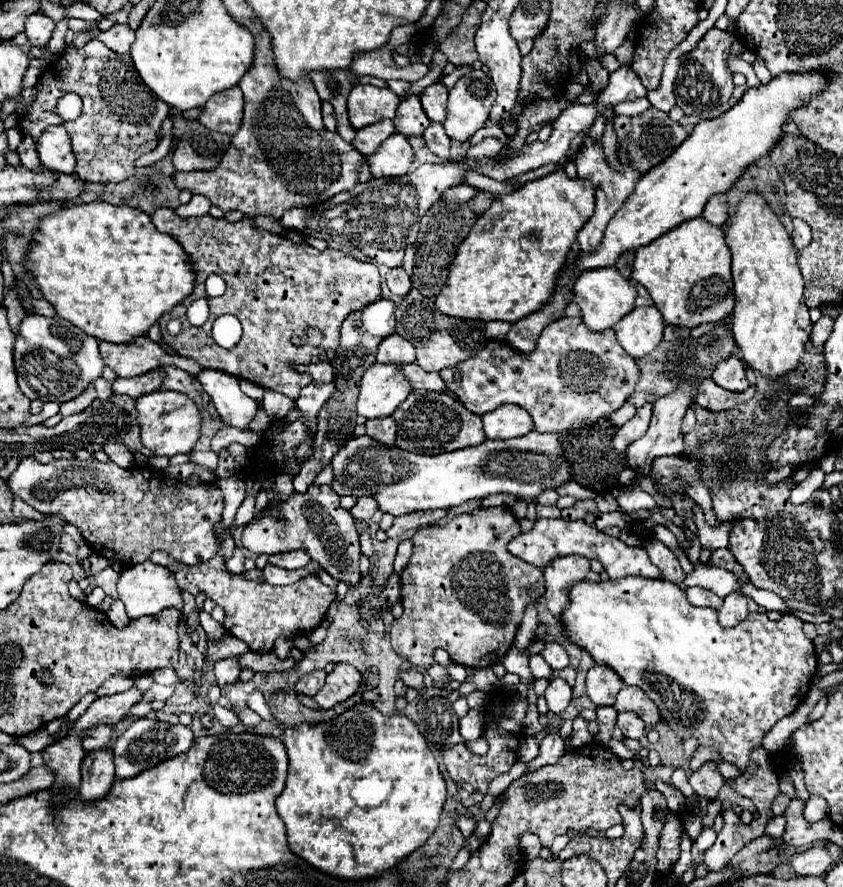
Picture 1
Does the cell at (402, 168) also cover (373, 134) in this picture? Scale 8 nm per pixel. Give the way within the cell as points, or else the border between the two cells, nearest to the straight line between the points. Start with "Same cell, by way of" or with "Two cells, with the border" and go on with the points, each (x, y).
Two cells, with the border (365, 156), (374, 153), (374, 151), (378, 149), (378, 147), (380, 147), (380, 145), (386, 139), (388, 139), (388, 137), (391, 137), (395, 132)

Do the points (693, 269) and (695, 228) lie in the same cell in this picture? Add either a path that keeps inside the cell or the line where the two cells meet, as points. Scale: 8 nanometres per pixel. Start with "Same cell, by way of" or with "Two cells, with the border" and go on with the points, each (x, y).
Same cell, by way of (691, 262), (690, 245)

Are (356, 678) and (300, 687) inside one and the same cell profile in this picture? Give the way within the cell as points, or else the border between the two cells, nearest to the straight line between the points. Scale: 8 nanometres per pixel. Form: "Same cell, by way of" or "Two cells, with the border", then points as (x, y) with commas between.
Two cells, with the border (314, 698), (316, 696), (316, 693), (318, 693), (318, 691), (325, 685), (327, 675)

